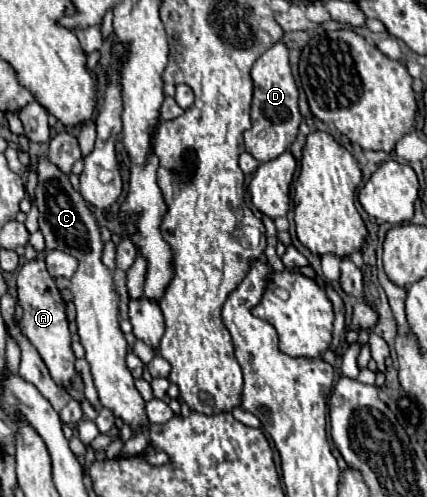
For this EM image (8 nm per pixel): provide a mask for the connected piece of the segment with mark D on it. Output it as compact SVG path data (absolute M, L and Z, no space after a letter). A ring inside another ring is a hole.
M275 43L269 47L253 65L253 109L251 109L251 129L243 133L245 149L259 163L267 163L281 153L285 153L297 137L297 129L301 123L301 115L297 109L297 85L289 67L289 49L283 43Z

